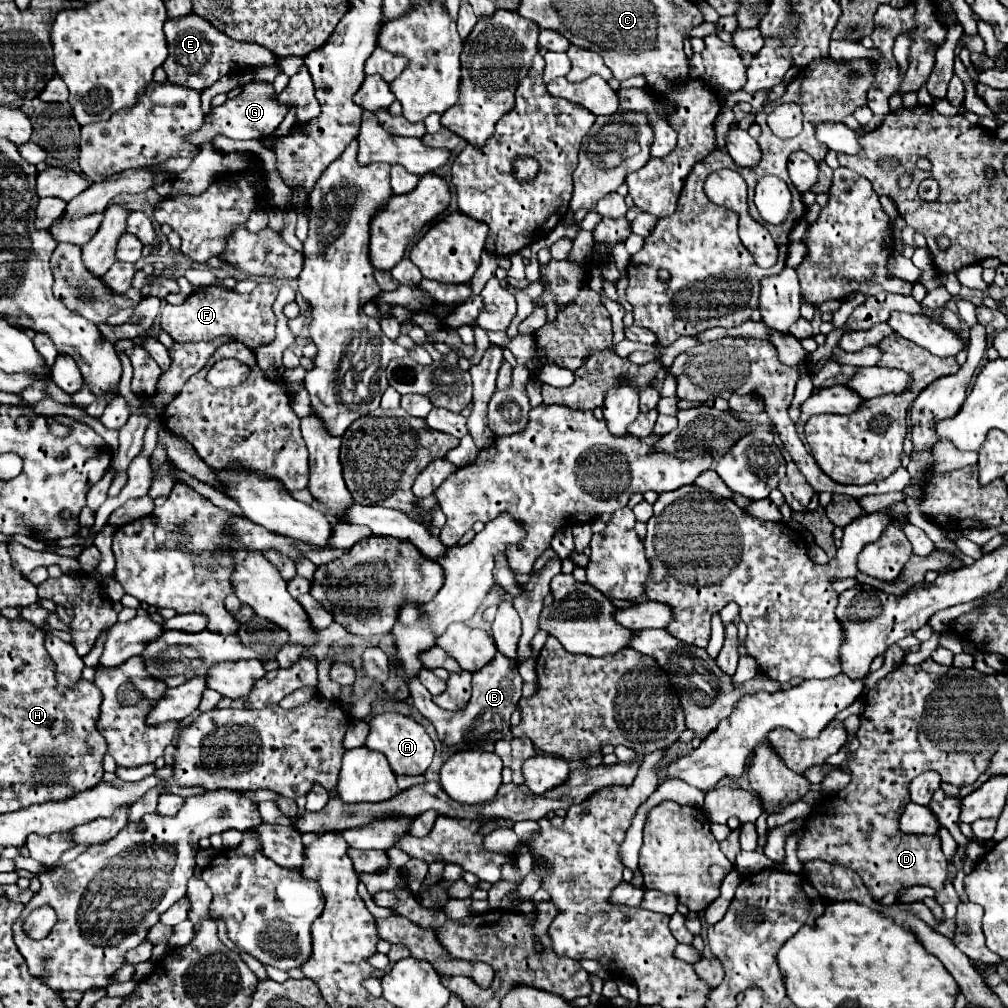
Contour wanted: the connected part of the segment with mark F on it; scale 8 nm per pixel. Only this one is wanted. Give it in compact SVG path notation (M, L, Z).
M261 282L251 294L239 294L235 290L227 290L221 286L207 286L187 296L185 302L179 306L167 304L159 316L161 328L175 342L205 342L215 340L217 336L233 336L247 348L255 350L263 344L273 342L275 338L277 316L273 312L273 302L277 290L271 294L269 288L275 290L271 282Z

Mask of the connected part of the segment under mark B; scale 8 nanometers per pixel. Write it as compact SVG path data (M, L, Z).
M501 652L495 654L493 664L487 664L485 668L481 668L473 674L471 700L467 702L465 708L461 708L457 712L437 708L437 704L433 704L433 700L431 700L429 690L417 678L409 678L407 686L411 692L413 706L435 724L439 740L445 746L457 748L457 746L471 746L471 744L497 742L497 740L511 740L513 738L509 718L511 718L511 712L517 708L517 702L521 698L523 678L519 676L515 664L507 656L501 656Z

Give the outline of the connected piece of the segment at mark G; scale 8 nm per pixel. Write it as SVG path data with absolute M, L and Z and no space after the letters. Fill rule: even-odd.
M251 82L245 84L241 94L237 94L235 98L227 98L225 104L217 106L213 110L213 114L209 114L205 118L205 124L199 132L195 132L193 136L189 136L187 140L193 144L201 144L205 140L213 140L217 134L229 136L233 140L251 140L251 138L259 138L263 134L271 134L277 130L277 126L281 124L283 116L289 112L289 108L285 108L285 104L281 104L277 100L277 92L273 88L271 82Z

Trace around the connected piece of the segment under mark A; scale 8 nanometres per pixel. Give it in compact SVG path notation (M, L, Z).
M397 712L377 714L369 720L369 734L365 738L365 746L385 754L395 774L423 774L433 760L433 740L427 736L425 728Z

